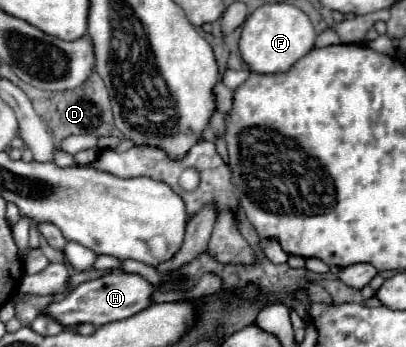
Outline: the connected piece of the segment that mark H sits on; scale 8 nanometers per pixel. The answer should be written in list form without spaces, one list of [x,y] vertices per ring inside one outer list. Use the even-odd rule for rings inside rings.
[[[115,269],[99,279],[77,285],[73,291],[67,293],[65,299],[61,299],[59,303],[53,301],[45,311],[49,315],[53,315],[59,323],[63,323],[65,327],[71,327],[77,323],[91,323],[91,325],[99,327],[99,325],[105,325],[111,321],[127,319],[127,317],[147,309],[153,303],[151,301],[153,291],[155,291],[155,285],[149,283],[145,277],[141,277],[137,273],[123,273],[123,271]]]

